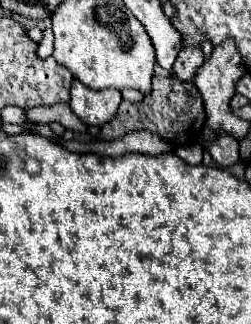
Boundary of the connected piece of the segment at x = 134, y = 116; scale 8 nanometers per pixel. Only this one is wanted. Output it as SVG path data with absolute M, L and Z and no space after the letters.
M152 78L152 92L144 98L140 104L130 104L122 100L118 114L102 126L102 140L120 140L128 132L136 130L148 130L152 134L158 134L166 142L172 142L172 146L186 146L196 144L202 128L206 124L206 114L202 106L202 96L198 88L190 84L182 84L180 80L172 78Z

